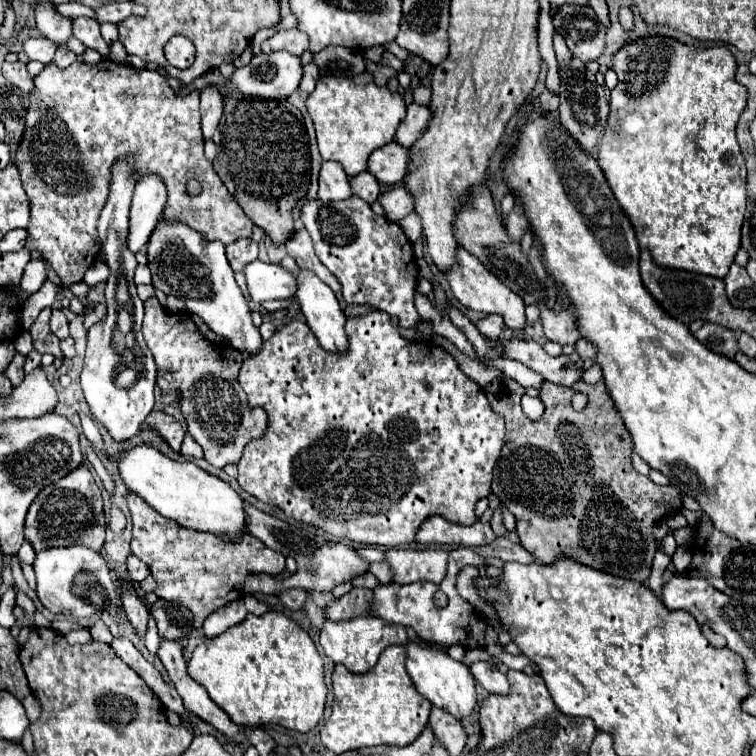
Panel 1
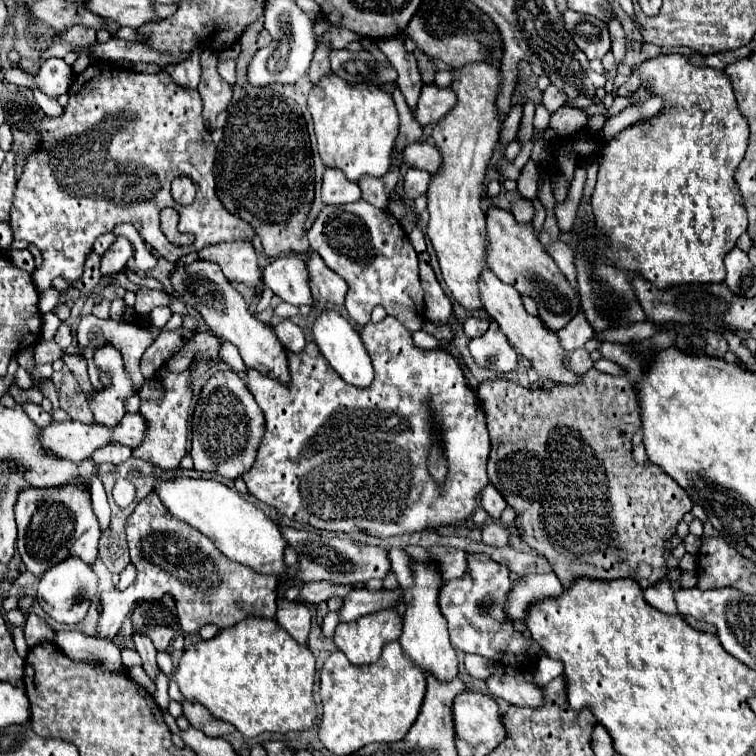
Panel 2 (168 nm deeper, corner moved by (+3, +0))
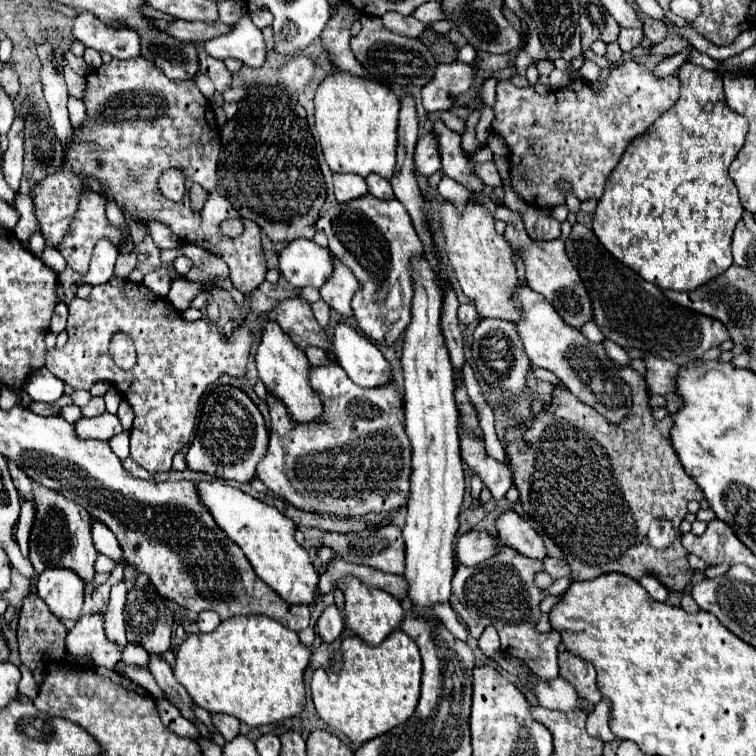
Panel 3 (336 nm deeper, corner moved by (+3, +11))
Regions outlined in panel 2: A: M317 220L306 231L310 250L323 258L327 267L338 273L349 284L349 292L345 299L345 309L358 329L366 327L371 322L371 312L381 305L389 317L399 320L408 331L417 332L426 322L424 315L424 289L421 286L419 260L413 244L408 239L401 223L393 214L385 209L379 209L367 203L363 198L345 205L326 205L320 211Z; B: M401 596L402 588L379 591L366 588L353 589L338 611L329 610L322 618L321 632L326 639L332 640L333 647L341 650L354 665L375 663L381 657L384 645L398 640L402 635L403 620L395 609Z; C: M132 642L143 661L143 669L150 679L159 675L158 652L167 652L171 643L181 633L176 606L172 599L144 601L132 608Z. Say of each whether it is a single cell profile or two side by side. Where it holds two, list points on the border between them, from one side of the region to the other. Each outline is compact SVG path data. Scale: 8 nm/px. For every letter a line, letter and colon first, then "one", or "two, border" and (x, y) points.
A: one
B: two, border (394, 608), (374, 610), (353, 620), (343, 621), (334, 629), (332, 639)
C: two, border (134, 632), (139, 631), (143, 633), (154, 645), (157, 652)

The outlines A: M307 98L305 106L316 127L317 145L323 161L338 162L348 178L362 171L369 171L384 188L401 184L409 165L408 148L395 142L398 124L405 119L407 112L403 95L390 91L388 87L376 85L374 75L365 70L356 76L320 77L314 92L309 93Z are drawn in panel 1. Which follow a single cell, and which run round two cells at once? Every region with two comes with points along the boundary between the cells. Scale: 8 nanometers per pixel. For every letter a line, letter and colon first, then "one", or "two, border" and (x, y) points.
A: two, border (394, 140), (379, 146), (369, 155), (366, 164), (367, 170)

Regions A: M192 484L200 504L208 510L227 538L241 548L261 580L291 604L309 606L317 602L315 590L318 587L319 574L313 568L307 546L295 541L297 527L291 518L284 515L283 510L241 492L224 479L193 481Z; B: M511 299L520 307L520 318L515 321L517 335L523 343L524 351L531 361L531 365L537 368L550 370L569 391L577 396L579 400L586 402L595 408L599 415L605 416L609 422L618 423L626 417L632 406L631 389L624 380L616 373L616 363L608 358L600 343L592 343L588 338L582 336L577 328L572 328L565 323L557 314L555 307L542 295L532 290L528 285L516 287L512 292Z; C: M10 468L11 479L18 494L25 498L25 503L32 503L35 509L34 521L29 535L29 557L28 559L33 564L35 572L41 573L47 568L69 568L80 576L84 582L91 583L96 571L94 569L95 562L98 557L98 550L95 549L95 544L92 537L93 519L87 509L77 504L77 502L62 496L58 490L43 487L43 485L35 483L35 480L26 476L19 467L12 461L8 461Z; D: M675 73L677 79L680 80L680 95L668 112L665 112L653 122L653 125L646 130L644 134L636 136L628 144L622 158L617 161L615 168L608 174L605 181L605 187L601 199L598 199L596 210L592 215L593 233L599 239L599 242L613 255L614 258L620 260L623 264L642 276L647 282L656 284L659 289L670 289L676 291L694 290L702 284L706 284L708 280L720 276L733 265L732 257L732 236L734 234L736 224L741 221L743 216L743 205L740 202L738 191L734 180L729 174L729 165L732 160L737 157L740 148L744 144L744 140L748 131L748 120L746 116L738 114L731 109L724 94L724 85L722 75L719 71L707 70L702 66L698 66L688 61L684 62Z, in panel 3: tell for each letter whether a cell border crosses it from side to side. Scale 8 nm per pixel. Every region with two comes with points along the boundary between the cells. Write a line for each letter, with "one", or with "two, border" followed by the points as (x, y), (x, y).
A: one
B: one
C: one
D: one

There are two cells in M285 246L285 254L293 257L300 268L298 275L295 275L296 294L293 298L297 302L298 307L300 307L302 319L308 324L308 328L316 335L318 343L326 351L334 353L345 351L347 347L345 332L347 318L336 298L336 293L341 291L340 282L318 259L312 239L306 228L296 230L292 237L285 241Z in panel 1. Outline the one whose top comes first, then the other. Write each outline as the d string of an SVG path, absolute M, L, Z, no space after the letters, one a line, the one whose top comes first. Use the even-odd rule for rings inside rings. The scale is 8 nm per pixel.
M306 228L296 230L290 239L285 241L286 255L290 255L298 263L300 270L312 271L320 278L323 283L326 283L334 294L341 291L340 282L336 279L333 273L328 271L327 267L322 265L320 259L316 255L310 234Z
M300 270L295 275L296 294L293 296L300 307L300 315L308 324L308 328L316 335L320 346L328 352L341 353L346 350L347 336L345 332L345 323L347 318L340 308L336 294L332 289L323 283L318 276L309 270Z

